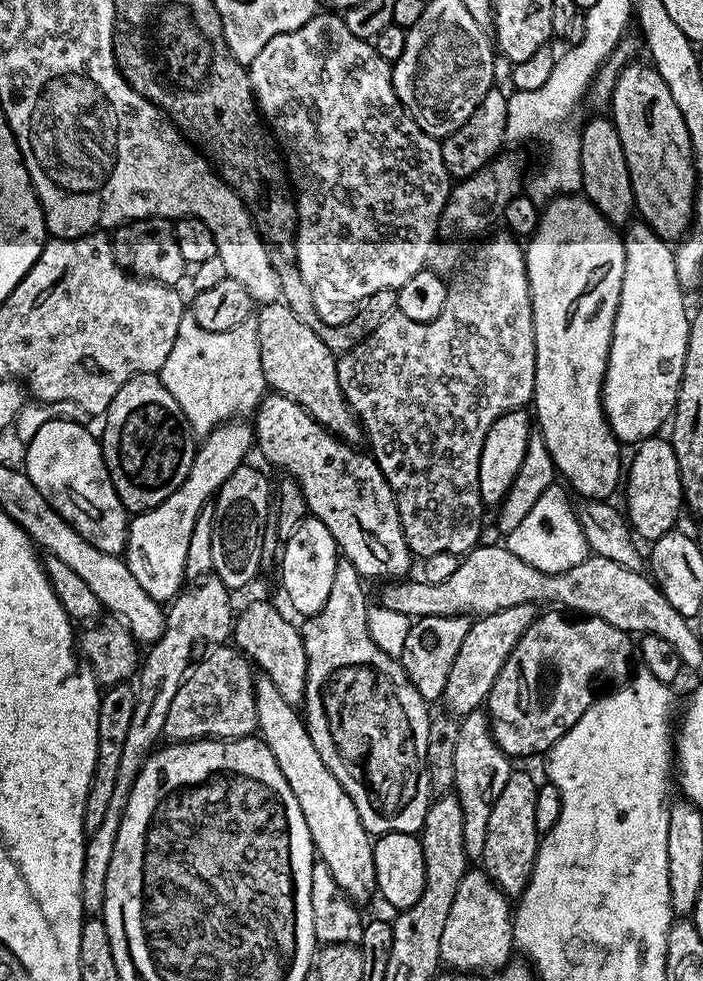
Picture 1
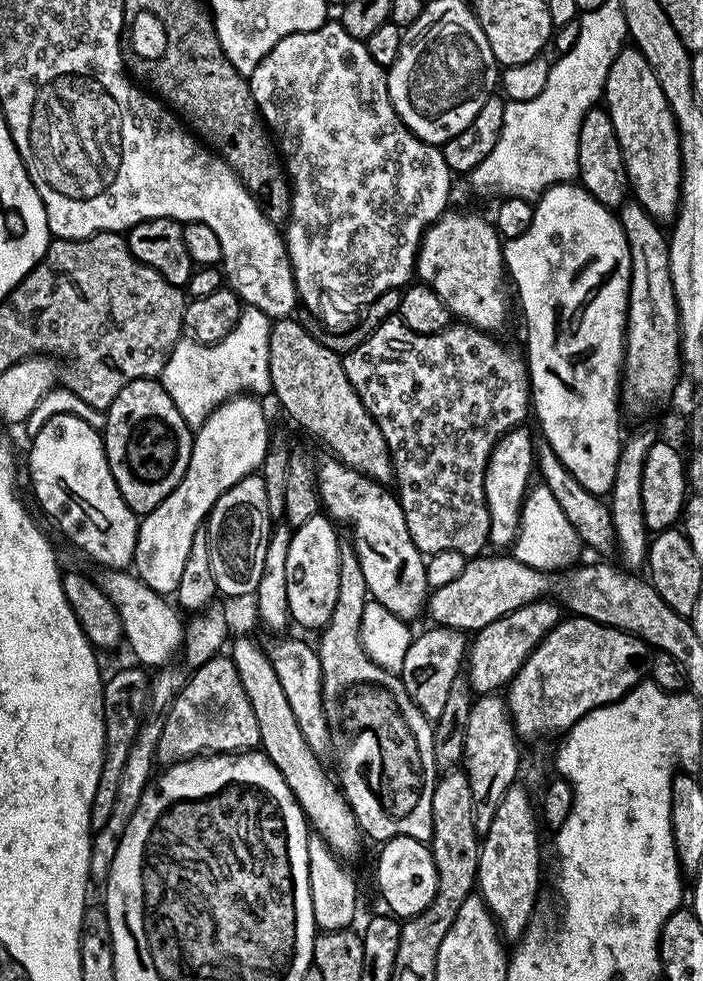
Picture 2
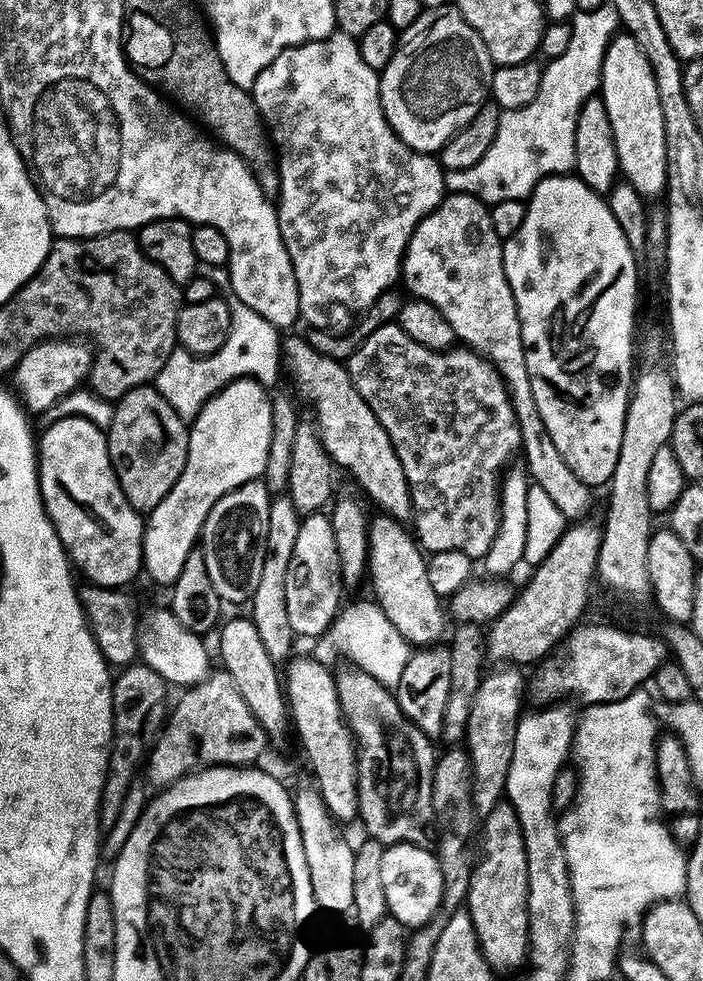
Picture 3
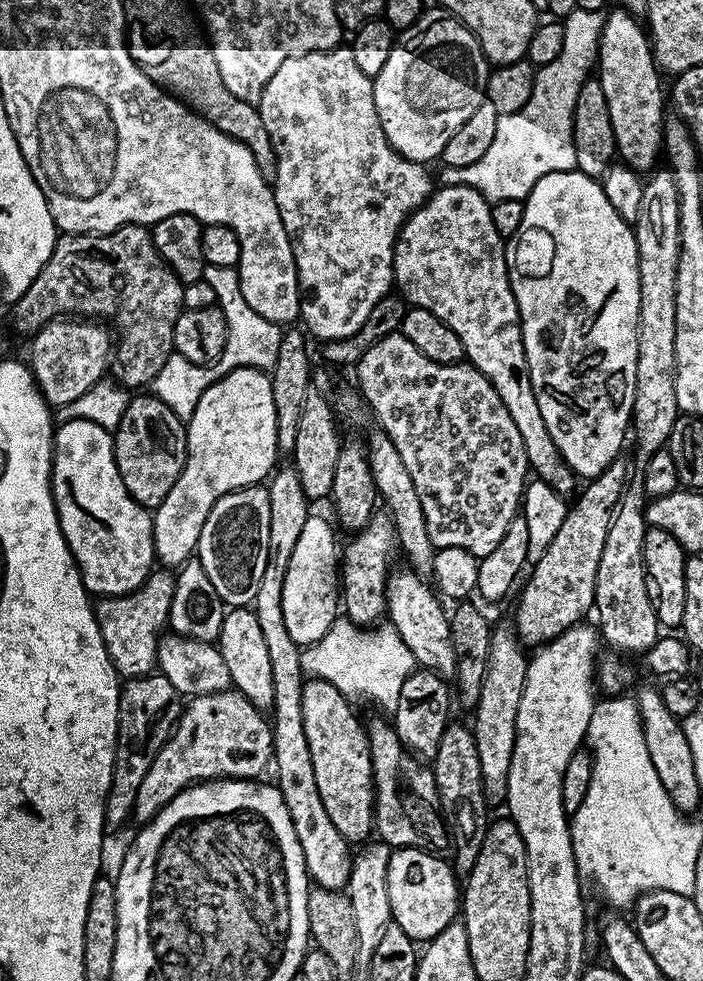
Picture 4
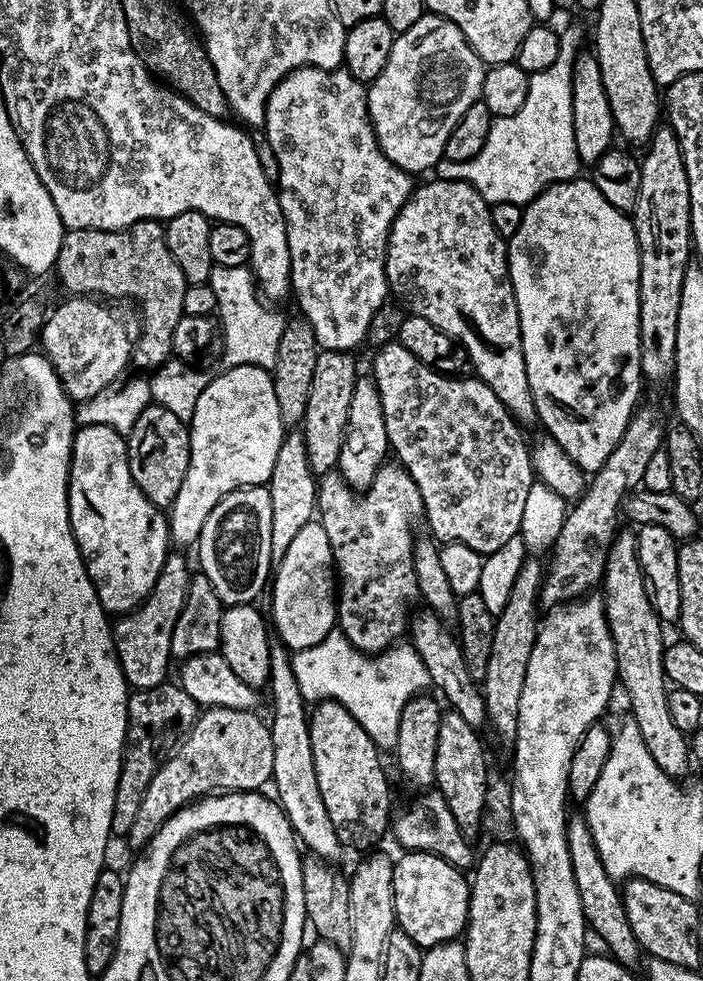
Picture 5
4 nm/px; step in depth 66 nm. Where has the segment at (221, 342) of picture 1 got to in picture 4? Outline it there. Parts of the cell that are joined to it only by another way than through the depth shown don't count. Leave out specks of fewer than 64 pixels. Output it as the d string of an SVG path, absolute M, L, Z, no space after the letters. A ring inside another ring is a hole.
M221 283L216 289L216 299L218 307L226 314L228 341L215 364L201 366L194 362L186 362L186 358L173 354L166 358L166 366L158 370L150 385L154 395L166 402L166 406L174 410L176 417L185 422L190 420L202 394L214 381L221 380L226 373L233 372L235 368L270 370L278 358L281 325L272 324L266 318L262 318L262 314L250 310L250 306L246 306L246 298L242 298L239 283Z

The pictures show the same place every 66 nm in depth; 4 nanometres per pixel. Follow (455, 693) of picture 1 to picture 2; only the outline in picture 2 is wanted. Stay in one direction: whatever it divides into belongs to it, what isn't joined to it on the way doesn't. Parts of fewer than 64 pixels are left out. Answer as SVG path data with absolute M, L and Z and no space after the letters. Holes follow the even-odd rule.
M545 598L530 602L490 622L490 626L481 628L475 633L466 652L466 679L471 684L473 693L492 694L511 684L518 669L524 665L525 658L536 649L542 638L546 638L546 634L555 624L560 623L561 619L561 605Z

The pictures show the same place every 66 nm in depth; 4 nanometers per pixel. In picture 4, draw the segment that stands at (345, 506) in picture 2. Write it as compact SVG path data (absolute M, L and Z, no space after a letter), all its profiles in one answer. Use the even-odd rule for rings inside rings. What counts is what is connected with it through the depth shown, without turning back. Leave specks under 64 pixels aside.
M411 570L393 571L388 585L386 616L391 627L395 628L402 642L410 646L410 654L421 669L436 672L445 678L455 677L454 642L450 642L449 613L444 612L441 597L430 587L425 577ZM428 586L430 589L428 589Z

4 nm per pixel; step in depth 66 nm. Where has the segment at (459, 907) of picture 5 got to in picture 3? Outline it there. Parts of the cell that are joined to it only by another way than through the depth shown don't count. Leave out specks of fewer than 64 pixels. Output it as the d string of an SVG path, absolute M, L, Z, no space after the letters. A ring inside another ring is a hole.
M389 844L384 849L382 854L382 887L386 893L386 906L388 907L388 915L398 918L398 922L402 922L405 928L409 930L415 930L428 923L433 916L437 915L441 911L444 902L444 879L442 878L442 870L440 869L440 862L435 851L419 848L413 844Z

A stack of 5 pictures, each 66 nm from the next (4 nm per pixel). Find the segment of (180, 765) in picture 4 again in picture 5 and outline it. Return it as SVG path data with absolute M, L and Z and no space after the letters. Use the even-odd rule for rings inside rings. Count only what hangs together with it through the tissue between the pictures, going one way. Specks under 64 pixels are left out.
M204 708L192 724L192 729L175 745L169 760L157 768L142 806L126 837L126 843L142 850L148 840L175 812L203 797L222 792L254 792L263 789L274 770L272 729L252 710Z

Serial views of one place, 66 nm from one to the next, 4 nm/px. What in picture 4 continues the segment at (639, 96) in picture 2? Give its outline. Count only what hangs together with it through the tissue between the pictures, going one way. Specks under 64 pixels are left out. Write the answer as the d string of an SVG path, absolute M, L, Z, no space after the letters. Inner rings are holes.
M609 11L604 18L598 53L598 79L602 94L606 94L606 106L610 106L610 126L614 126L619 159L637 170L651 169L656 155L659 157L662 152L662 129L666 119L666 96L660 93L662 73L652 55L645 25L631 12L615 11Z

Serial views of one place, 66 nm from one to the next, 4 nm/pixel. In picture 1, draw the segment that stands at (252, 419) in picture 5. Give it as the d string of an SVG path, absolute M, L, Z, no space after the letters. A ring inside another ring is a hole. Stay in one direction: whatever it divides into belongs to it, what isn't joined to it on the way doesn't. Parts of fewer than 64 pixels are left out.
M229 422L203 437L196 456L192 459L192 469L186 482L182 482L182 486L178 486L178 490L174 490L170 498L148 512L135 513L129 519L128 544L124 547L122 556L128 561L130 574L138 578L142 590L146 590L150 598L171 602L185 587L186 549L190 546L194 522L203 504L211 501L225 479L243 464L247 459L248 448L254 444L253 429L249 425L247 427L236 423L240 422Z

